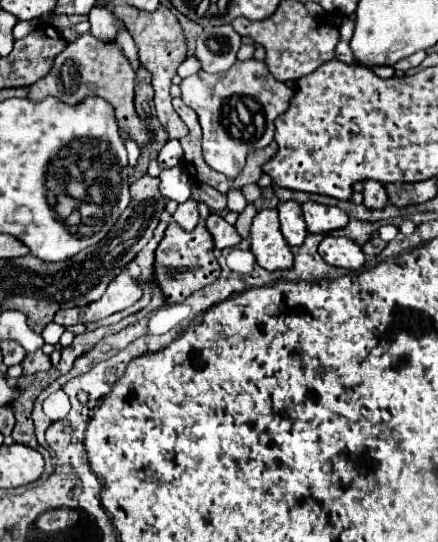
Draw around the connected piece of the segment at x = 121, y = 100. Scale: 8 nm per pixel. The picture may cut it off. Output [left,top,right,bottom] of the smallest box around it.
[29,32,155,148]

